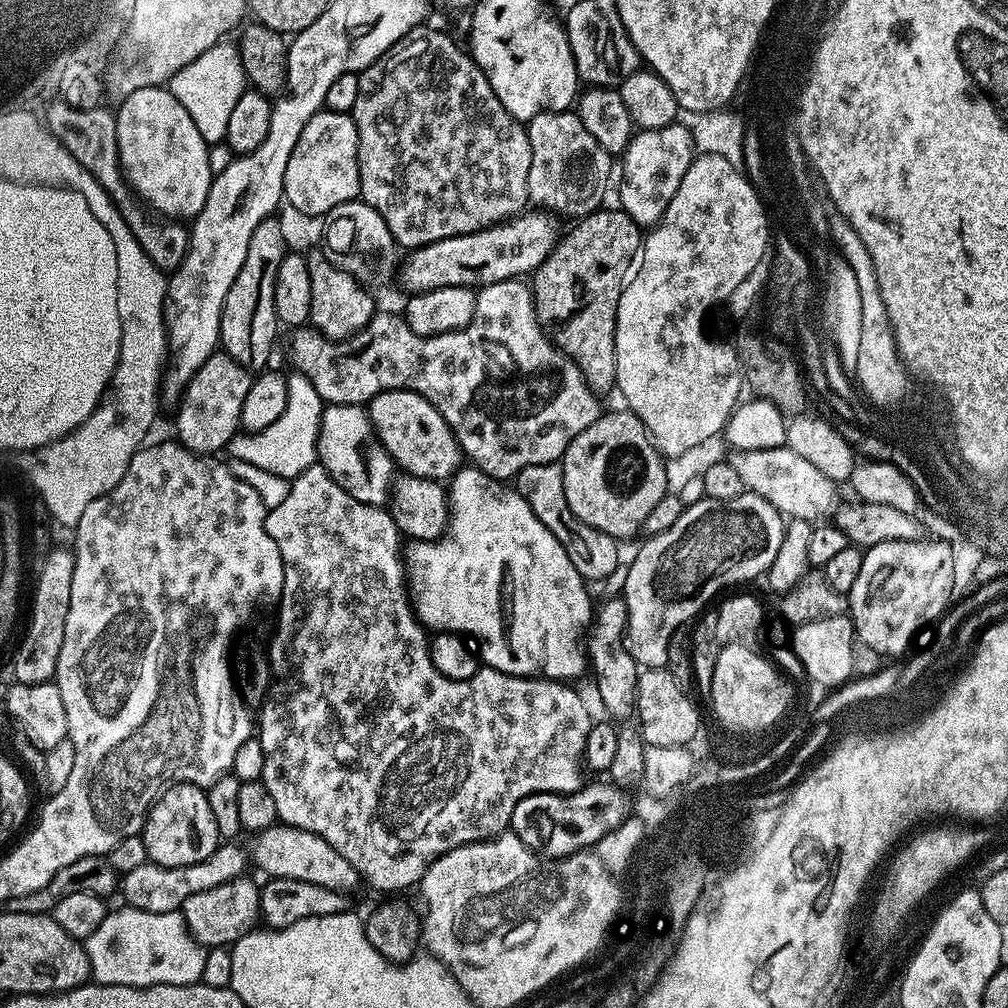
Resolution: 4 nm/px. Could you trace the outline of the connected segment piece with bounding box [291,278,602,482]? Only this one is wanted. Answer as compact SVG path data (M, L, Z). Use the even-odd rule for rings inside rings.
M517 278L515 280L503 280L502 282L494 282L493 284L487 284L485 288L479 289L476 292L476 305L474 306L474 314L472 315L472 321L467 324L464 328L459 328L456 332L447 332L446 334L438 334L437 336L419 336L414 334L414 330L410 330L410 326L404 321L403 315L396 314L396 316L391 316L390 313L381 311L379 314L373 315L372 320L364 328L359 328L353 336L348 336L345 340L330 340L328 337L324 336L323 333L316 331L315 328L311 326L301 326L291 333L292 335L292 360L296 363L296 368L298 371L304 375L303 379L314 386L314 390L320 396L320 399L327 402L328 404L359 404L361 406L367 405L369 400L374 399L380 392L416 392L419 396L425 396L428 401L436 407L436 409L442 414L442 418L450 426L450 430L455 434L456 440L460 443L460 451L465 457L468 456L475 467L480 468L488 476L494 477L496 480L502 480L505 482L511 481L517 474L522 470L526 470L526 466L538 466L539 464L555 464L557 461L563 457L564 451L570 446L570 442L574 442L574 438L578 438L578 434L582 434L582 430L586 430L593 424L593 422L601 416L602 407L598 401L597 393L593 392L591 388L588 387L587 382L584 380L584 376L580 373L580 365L572 359L571 355L567 351L561 350L551 339L548 340L544 337L545 329L542 327L537 314L536 314L536 302L532 299L532 289L523 279Z

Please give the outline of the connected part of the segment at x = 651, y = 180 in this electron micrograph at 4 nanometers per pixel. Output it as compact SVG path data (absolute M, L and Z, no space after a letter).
M679 122L665 128L645 128L633 135L628 148L622 153L624 181L620 184L619 207L641 226L655 226L664 217L670 198L674 198L679 183L694 157L694 145L690 130Z

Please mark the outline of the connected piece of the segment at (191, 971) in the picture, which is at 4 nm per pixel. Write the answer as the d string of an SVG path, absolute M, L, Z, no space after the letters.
M120 906L117 912L116 909L109 911L108 915L104 917L102 926L98 926L98 930L94 930L94 934L88 936L86 947L88 949L88 961L92 967L91 979L95 981L95 983L121 984L122 986L134 986L135 988L148 988L151 984L195 984L200 980L206 955L204 945L193 938L191 930L186 926L183 915L181 915L179 911L167 912L166 914L154 914L153 912L129 908L127 906Z

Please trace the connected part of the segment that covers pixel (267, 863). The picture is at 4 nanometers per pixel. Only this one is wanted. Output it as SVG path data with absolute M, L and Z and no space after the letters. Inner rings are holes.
M277 822L272 827L263 828L261 832L255 833L253 840L256 841L252 844L252 852L250 848L250 860L265 872L265 877L277 880L301 880L337 890L349 890L348 888L355 886L356 880L358 884L358 873L353 864L346 862L346 858L342 858L342 854L338 854L338 850L334 850L334 846L327 844L318 834Z

